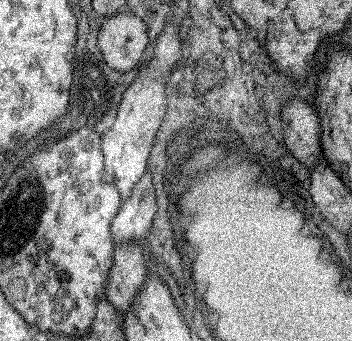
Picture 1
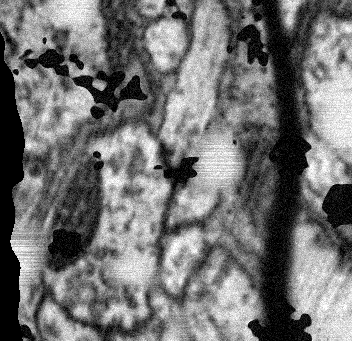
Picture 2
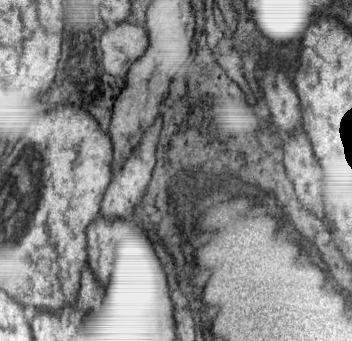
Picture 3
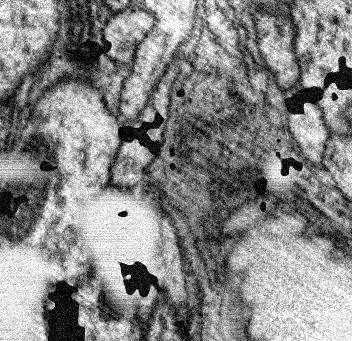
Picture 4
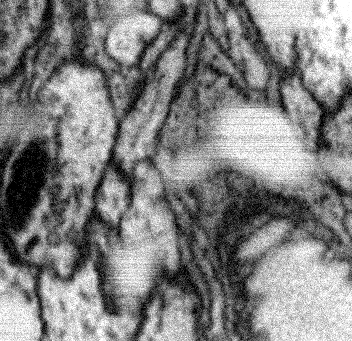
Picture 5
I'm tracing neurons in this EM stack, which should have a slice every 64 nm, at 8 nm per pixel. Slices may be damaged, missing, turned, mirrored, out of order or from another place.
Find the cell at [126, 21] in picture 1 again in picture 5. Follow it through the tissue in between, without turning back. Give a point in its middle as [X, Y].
[127, 39]

